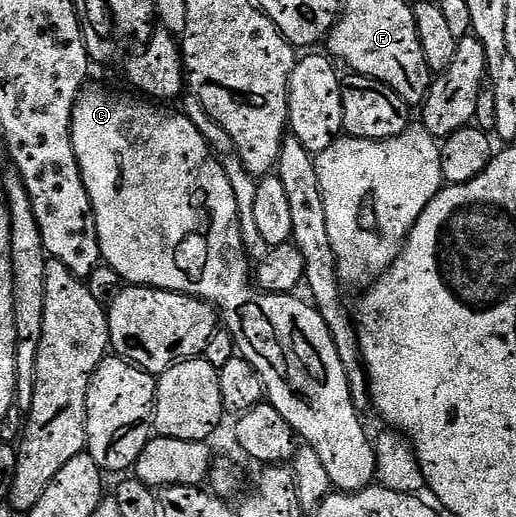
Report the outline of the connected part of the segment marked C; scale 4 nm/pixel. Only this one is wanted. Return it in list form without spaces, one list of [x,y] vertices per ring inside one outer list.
[[[86,86],[75,101],[71,117],[71,141],[75,149],[75,157],[79,161],[83,185],[87,189],[95,213],[99,249],[104,266],[106,268],[109,266],[119,278],[125,279],[121,281],[126,284],[158,287],[164,291],[178,291],[213,304],[219,312],[219,319],[224,330],[226,327],[233,334],[233,343],[241,350],[238,351],[240,358],[247,360],[259,373],[265,386],[267,402],[275,409],[279,409],[287,425],[291,425],[298,436],[315,449],[323,461],[323,466],[327,469],[332,486],[337,491],[350,493],[370,486],[377,477],[377,448],[371,435],[369,439],[360,417],[357,416],[360,415],[359,409],[353,404],[347,373],[343,369],[343,361],[339,361],[339,349],[335,349],[335,341],[331,337],[327,321],[323,321],[323,317],[312,302],[304,303],[303,300],[296,299],[298,297],[296,294],[270,295],[255,286],[251,278],[251,263],[249,267],[249,259],[245,256],[245,243],[241,240],[241,219],[237,216],[237,195],[233,192],[233,183],[229,180],[228,173],[221,168],[222,160],[210,152],[209,144],[202,140],[198,129],[180,110],[164,111],[161,108],[164,106],[154,105],[148,98],[133,95],[124,95],[121,91],[108,91],[105,87]]]

